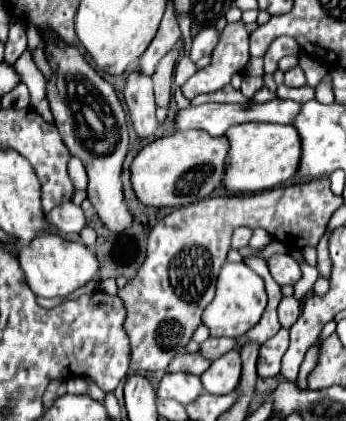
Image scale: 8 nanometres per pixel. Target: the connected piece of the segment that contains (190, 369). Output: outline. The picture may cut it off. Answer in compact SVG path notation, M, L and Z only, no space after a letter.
M181 351L173 363L167 367L169 373L179 373L179 371L185 371L185 373L193 373L193 375L203 375L203 371L207 371L207 367L211 365L209 359L205 359L201 353L187 353L187 351Z

